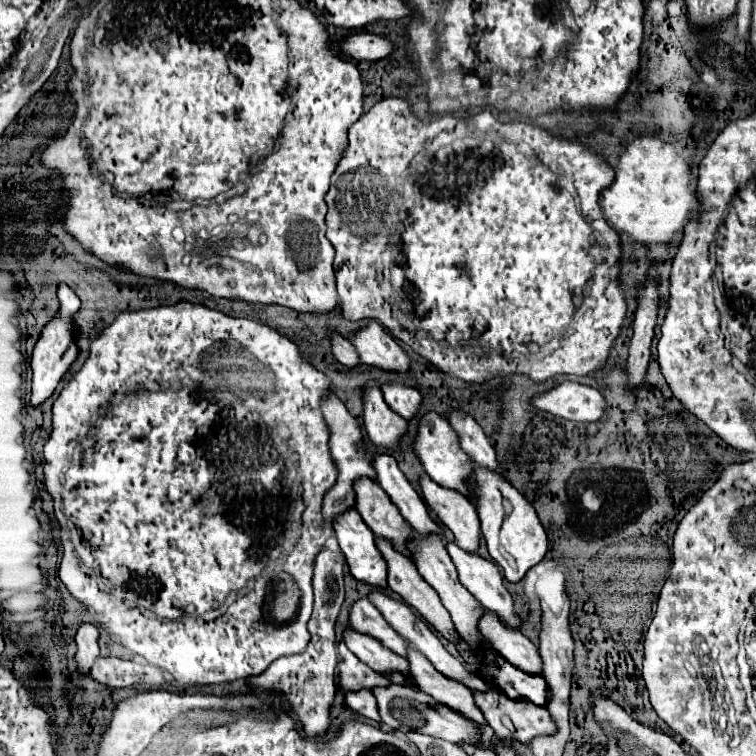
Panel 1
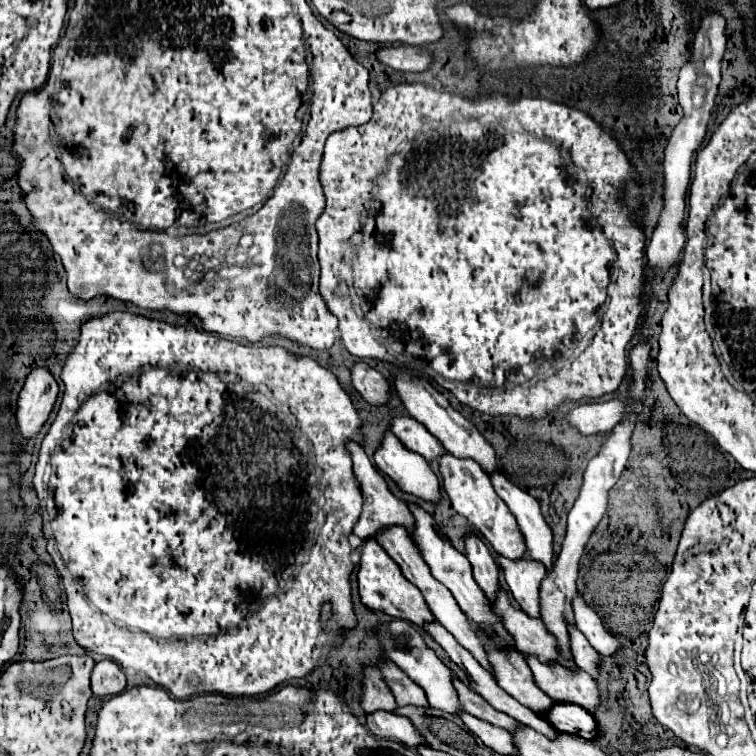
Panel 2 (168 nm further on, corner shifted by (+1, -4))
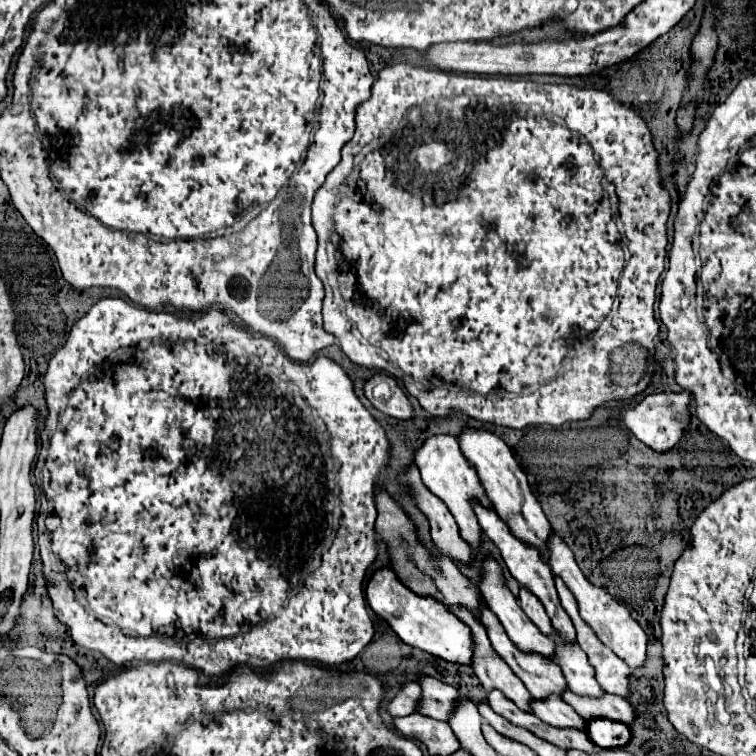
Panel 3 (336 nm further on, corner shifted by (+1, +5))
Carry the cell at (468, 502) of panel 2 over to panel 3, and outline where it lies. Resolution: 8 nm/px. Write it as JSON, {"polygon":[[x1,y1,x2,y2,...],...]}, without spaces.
{"polygon":[[472,499,470,505,472,505,474,513,476,513,476,519,478,519,482,531,484,531,484,533,494,541,494,545,500,549,502,559,504,559,508,571,512,573,512,577,514,577,516,581,520,581,520,585,528,587,528,589,542,601,542,605,544,605,544,609,546,609,546,613,548,613,548,617,550,617,550,621,552,621,552,627,554,627,556,631,560,631,560,635,564,635,564,639,574,641,574,639,576,639,576,633,574,633,572,621,568,619,566,611,560,607,558,593,556,593,556,587,554,587,554,575,552,575,550,567,542,561,542,557,540,557,540,553,536,551,536,547,532,547,532,545,528,545,528,543,522,543,522,539,518,539,518,537,510,531,508,523,506,523,494,509,484,507,478,499]]}

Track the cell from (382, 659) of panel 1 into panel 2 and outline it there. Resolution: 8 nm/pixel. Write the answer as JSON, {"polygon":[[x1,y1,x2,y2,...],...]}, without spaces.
{"polygon":[[382,662,380,670,382,670,382,676,388,682,390,690,394,692,398,706,420,706,420,708,428,708,428,700,424,696,424,690,414,680,410,680,396,664]]}

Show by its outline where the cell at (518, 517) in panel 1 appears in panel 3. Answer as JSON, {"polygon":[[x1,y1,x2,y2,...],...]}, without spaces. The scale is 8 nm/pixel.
{"polygon":[[520,587,520,607,522,611,528,615,528,619,540,629,544,631,544,635,550,635,552,633,552,625,550,625,550,619,544,611,544,605,540,603,540,599,536,599,536,595,532,595,532,591,528,591,526,587]]}

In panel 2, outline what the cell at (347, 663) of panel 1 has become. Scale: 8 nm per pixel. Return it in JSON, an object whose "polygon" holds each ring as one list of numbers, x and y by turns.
{"polygon":[[366,668,364,670,364,682,362,682,362,708,372,714,376,710,394,712,396,700,392,690,386,686,384,676,380,676,378,668]]}

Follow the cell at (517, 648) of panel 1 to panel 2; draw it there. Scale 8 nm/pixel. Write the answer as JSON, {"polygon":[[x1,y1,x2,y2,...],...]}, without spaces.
{"polygon":[[526,656,526,662,538,688,552,700,564,700,568,704,582,706,588,712,594,712,600,706,598,686,584,670,568,672,560,664,542,664,536,656]]}

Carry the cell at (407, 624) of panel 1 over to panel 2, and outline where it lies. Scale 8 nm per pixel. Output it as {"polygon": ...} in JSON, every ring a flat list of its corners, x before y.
{"polygon":[[454,678,454,686,458,690,458,696,460,696,460,702,464,706,464,712,468,712,468,714,472,714,472,716,476,716,480,720,486,720,486,722,490,722,494,726,500,726,500,728,508,730,510,734,516,732,516,728,520,726,516,720,512,720,510,716,504,716,502,712,496,712,480,694,476,694,472,688,464,686,456,678]]}

